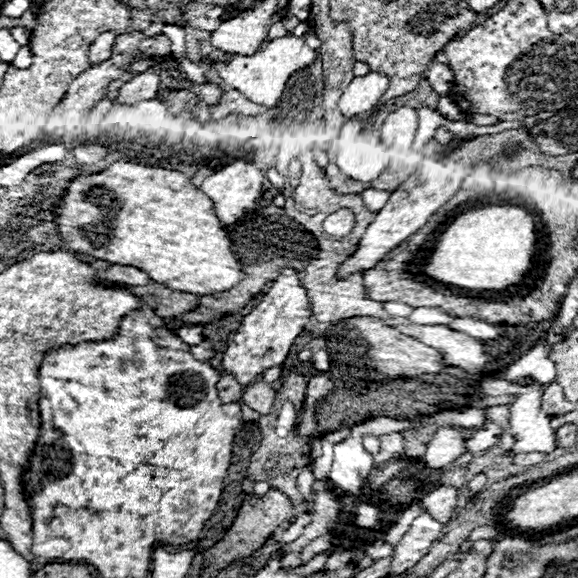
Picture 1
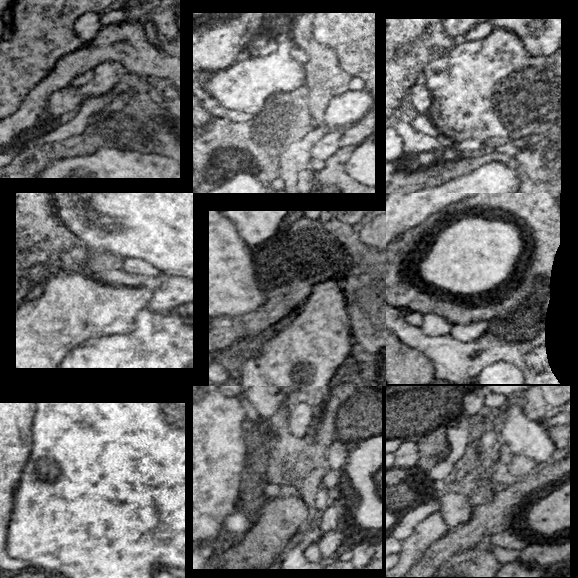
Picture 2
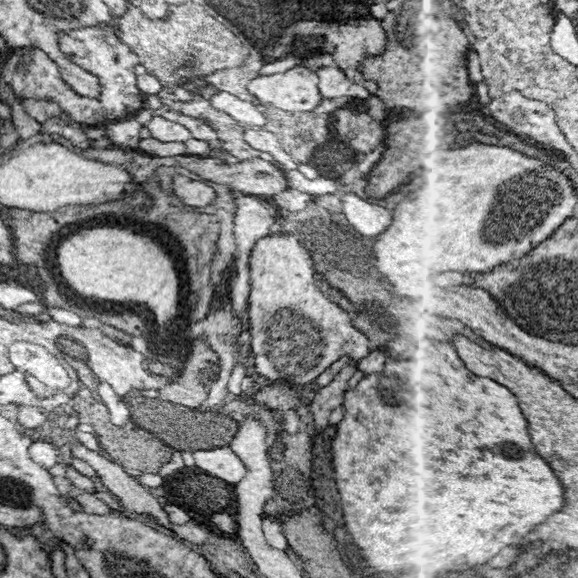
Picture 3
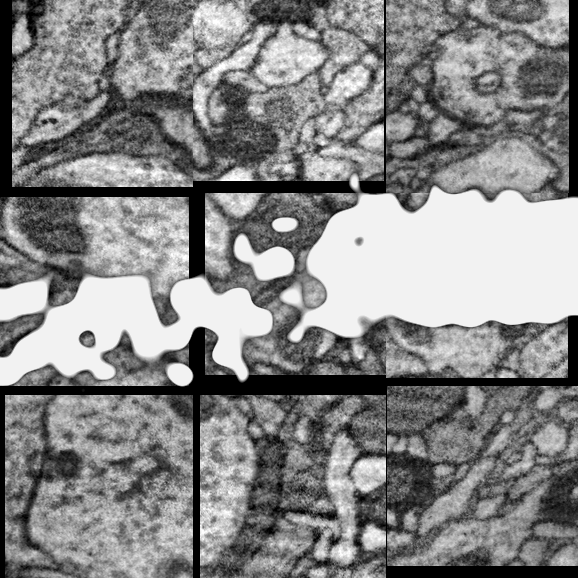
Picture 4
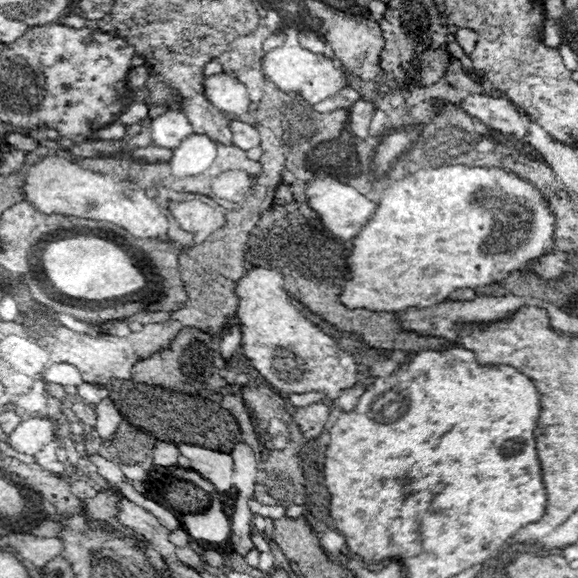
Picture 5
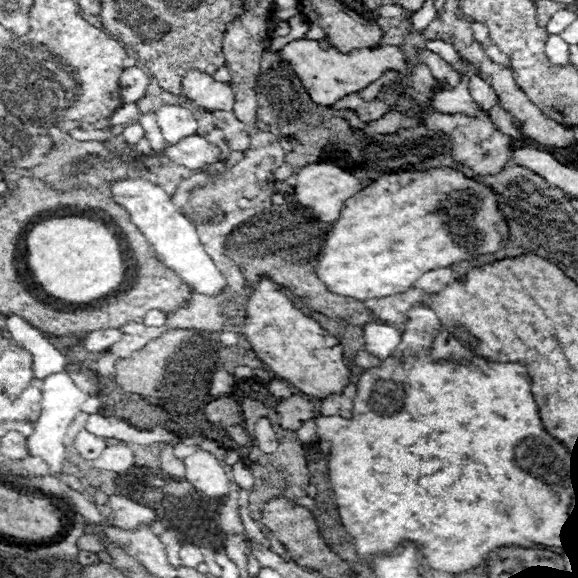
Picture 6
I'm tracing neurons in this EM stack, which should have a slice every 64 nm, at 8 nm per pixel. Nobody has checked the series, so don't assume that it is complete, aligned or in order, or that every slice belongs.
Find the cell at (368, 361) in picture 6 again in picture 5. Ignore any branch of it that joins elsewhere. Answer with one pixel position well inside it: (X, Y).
(384, 368)

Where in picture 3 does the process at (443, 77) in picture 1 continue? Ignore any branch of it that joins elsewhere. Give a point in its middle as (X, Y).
(148, 85)

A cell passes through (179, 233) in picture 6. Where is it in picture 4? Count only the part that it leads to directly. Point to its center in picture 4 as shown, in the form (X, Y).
(509, 168)

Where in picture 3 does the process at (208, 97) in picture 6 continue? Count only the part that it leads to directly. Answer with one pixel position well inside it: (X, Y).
(243, 112)

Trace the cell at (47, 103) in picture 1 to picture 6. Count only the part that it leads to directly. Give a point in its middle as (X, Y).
(510, 14)

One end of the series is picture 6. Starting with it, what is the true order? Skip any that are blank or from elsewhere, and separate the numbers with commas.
6, 1, 2, 5, 4, 3

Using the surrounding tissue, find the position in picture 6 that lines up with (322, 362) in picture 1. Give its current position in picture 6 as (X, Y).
(221, 380)

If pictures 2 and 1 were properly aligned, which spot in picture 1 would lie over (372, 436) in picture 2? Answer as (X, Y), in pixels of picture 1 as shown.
(347, 430)

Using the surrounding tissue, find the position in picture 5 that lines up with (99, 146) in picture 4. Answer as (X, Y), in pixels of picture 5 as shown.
(481, 153)

